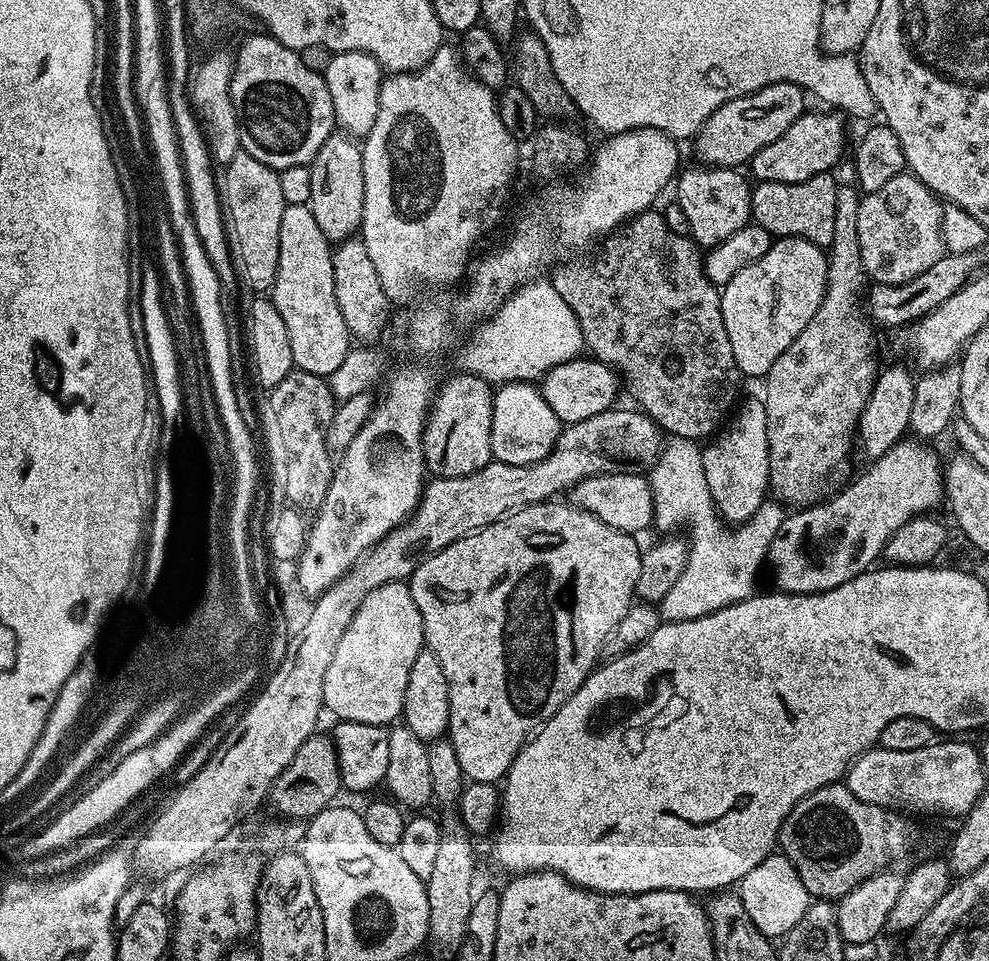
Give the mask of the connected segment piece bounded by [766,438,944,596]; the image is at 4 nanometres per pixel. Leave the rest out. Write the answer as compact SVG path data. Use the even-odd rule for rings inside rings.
M915 438L900 440L886 454L875 457L872 464L856 481L845 483L835 494L823 499L819 504L801 507L793 514L785 515L778 534L768 547L767 567L772 567L772 580L784 594L810 596L822 594L826 590L840 588L842 582L854 578L859 572L867 572L877 559L881 559L886 542L906 522L915 516L922 516L941 507L944 500L944 473L942 460L931 452L927 443Z

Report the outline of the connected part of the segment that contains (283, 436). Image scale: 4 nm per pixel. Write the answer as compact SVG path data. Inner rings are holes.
M294 370L286 378L282 378L282 382L271 388L267 396L268 401L265 404L263 401L262 404L262 430L264 426L264 440L268 443L268 460L272 463L272 476L291 507L297 510L315 510L324 501L332 477L334 456L328 453L328 427L336 413L338 400L332 395L329 381L323 375L299 370Z

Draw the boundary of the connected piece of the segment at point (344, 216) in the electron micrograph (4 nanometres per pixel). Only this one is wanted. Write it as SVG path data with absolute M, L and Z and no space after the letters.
M333 131L310 165L310 198L307 206L318 222L318 230L329 242L353 239L364 217L363 147L349 133Z

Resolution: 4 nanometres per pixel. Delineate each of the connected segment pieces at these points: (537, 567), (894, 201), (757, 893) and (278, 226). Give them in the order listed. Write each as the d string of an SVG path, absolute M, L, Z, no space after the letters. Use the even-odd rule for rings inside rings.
M560 502L531 504L516 512L509 512L501 520L482 530L458 538L458 542L424 557L407 581L410 594L414 598L414 606L418 606L418 614L422 614L424 643L436 655L438 662L442 662L442 670L450 686L450 722L446 739L453 744L461 770L469 781L490 784L503 781L512 771L514 758L520 754L529 737L541 726L549 723L559 713L560 707L575 694L578 686L582 686L587 676L592 675L601 659L600 651L602 642L606 642L606 634L610 634L610 630L618 626L622 614L626 614L636 596L642 551L641 545L636 545L637 537L606 526L596 516L571 503L556 503Z
M911 174L895 176L879 190L863 193L858 206L858 246L862 250L865 273L878 284L901 284L910 282L910 278L918 278L918 274L923 274L925 270L930 270L930 266L934 266L934 262L938 262L938 258L946 254L940 237L943 213L944 208L936 193Z
M769 854L765 860L760 860L750 874L740 879L738 894L742 898L742 906L746 906L746 914L750 914L750 922L754 922L754 926L769 938L787 936L798 922L802 922L802 914L806 914L810 903L806 886L802 886L802 878L798 878L798 870L794 870L782 854Z
M243 150L236 152L230 162L223 165L220 184L220 204L224 208L224 225L228 231L228 245L234 262L236 277L252 294L268 294L276 281L280 231L282 230L282 182L279 171Z

